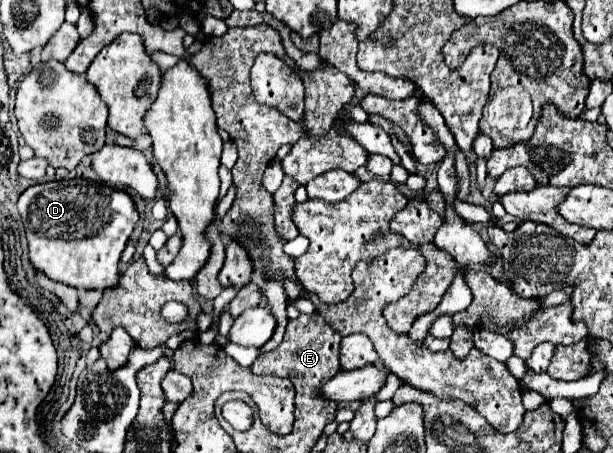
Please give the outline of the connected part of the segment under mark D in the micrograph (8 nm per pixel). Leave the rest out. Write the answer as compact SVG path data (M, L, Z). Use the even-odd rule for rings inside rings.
M67 179L67 181L49 181L49 183L41 183L41 185L33 185L29 189L25 189L19 197L19 213L21 213L21 219L23 219L23 225L25 225L25 233L27 233L27 243L29 243L29 261L31 265L35 267L35 271L41 271L45 273L47 277L51 277L53 281L59 281L59 283L65 283L65 285L71 285L75 289L107 289L107 287L115 287L117 281L119 281L119 257L125 249L125 243L135 227L135 219L139 219L139 213L135 213L135 205L133 205L133 199L125 193L125 191L117 191L117 189L109 189L107 185L103 183L97 183L97 181L89 181L89 179Z

